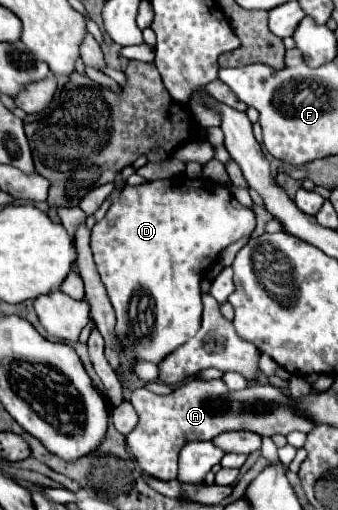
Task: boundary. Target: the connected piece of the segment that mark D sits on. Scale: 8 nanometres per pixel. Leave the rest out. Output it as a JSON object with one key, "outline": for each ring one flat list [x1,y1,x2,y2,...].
{"outline":[[154,180,142,186,126,186,120,192,108,214,92,228,94,262,116,312,114,336,122,348,118,374,134,374,132,360,158,364,164,356,196,336,202,320,200,282,206,268,218,260,226,246,242,236,250,236,254,226,254,212,244,208,226,186,210,180]]}

